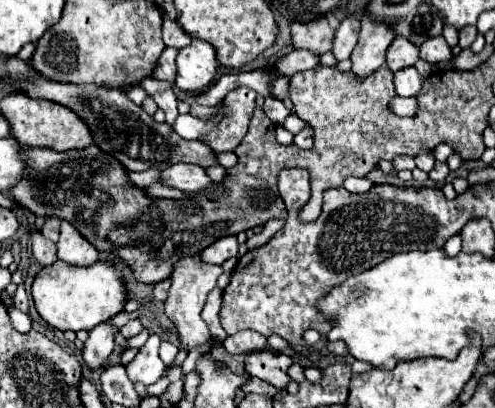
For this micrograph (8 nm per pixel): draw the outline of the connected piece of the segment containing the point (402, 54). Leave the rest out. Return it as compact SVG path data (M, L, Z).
M403 37L395 39L389 49L387 49L387 67L397 73L405 67L415 65L417 61L417 47L413 47L409 41L405 41Z

